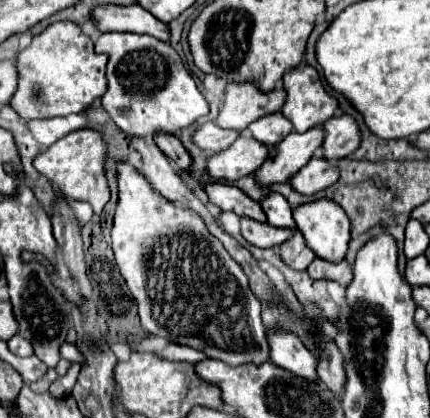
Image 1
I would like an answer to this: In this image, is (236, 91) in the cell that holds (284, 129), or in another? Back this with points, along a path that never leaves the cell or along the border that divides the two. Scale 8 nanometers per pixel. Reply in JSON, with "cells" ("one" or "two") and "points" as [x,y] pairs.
{"cells":"two","points":[[247,132],[248,127],[252,125],[253,122],[256,122],[259,118],[265,117],[267,114],[277,113],[281,111]]}

